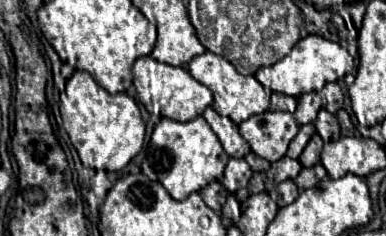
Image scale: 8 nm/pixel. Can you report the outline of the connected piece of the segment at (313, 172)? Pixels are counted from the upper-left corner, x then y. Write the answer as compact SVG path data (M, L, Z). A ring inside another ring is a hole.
M317 163L315 167L309 167L309 169L301 169L301 173L295 177L295 183L299 189L307 189L307 187L313 187L317 185L323 177L327 177L327 171L321 163Z

